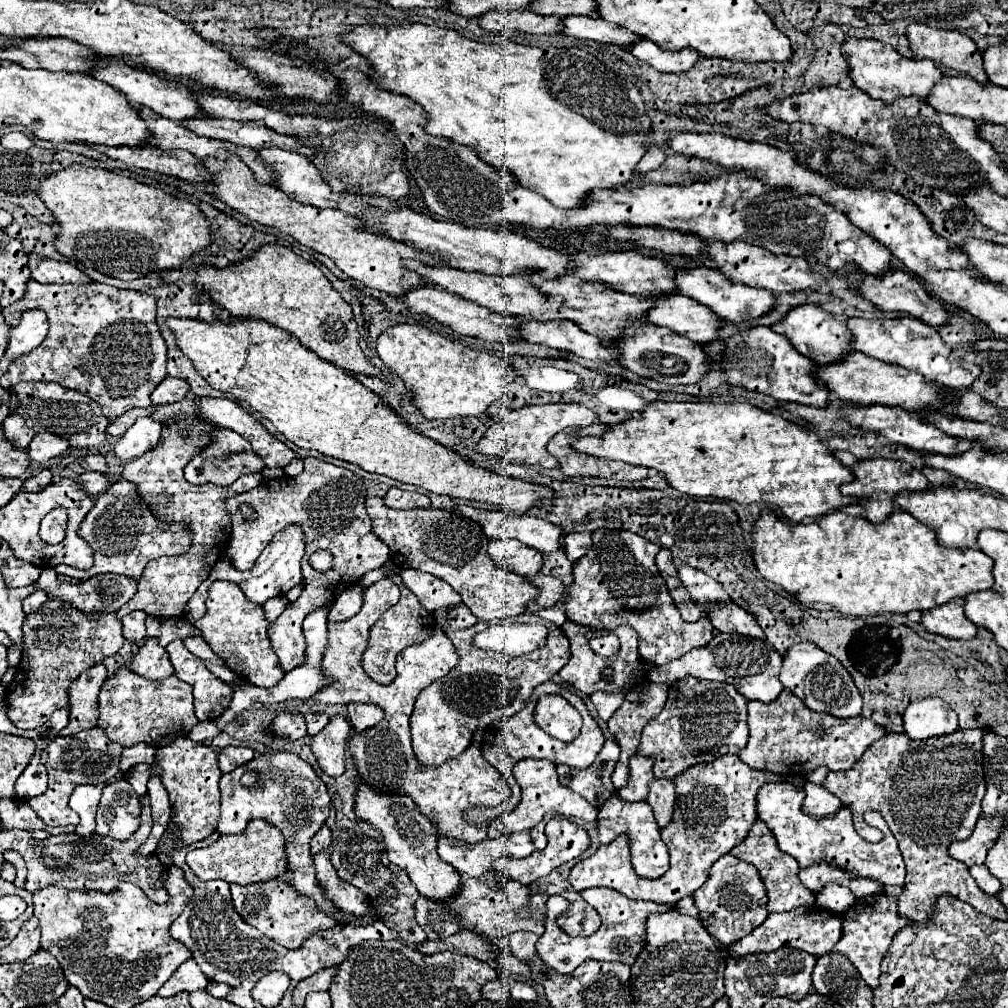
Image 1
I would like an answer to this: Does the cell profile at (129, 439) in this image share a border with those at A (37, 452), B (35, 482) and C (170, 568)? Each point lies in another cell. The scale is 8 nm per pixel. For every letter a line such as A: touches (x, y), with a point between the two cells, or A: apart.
A: apart
B: apart
C: touches (148, 450)

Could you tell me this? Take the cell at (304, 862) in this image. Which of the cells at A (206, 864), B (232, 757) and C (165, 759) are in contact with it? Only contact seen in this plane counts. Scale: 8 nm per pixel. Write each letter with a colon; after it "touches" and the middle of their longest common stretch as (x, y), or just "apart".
A: touches (269, 824)
B: touches (239, 765)
C: touches (220, 801)

